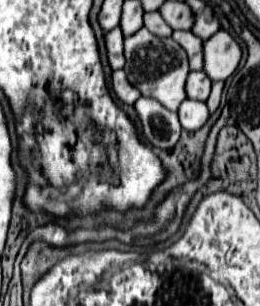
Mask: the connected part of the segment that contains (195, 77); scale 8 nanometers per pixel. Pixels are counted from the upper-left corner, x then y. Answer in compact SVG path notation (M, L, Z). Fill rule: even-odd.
M191 71L187 79L187 97L197 99L197 101L207 101L211 93L213 81L207 77L205 71Z

